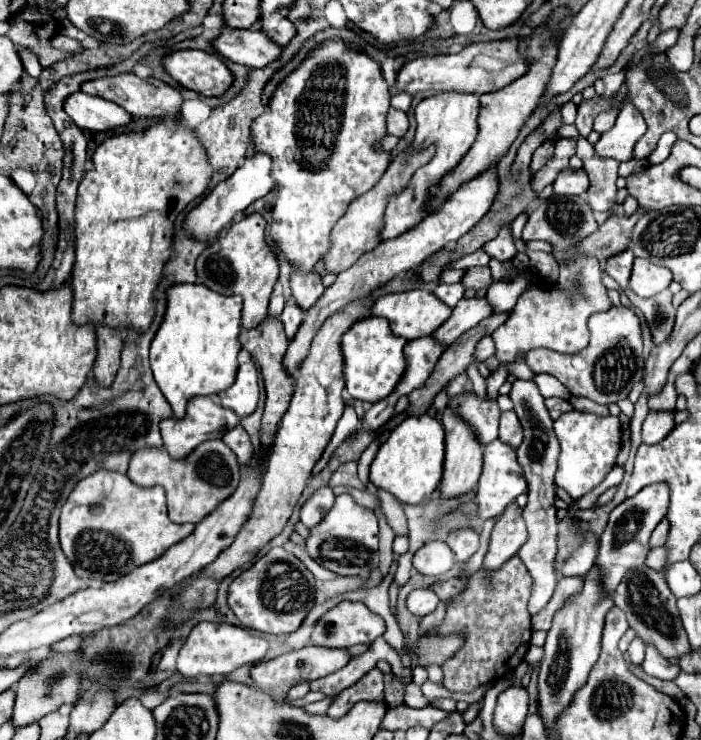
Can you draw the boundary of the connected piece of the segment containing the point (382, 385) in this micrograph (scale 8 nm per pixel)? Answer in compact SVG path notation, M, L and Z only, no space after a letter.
M369 317L355 323L341 341L341 349L345 355L345 383L349 395L363 403L377 403L389 397L407 369L403 347L405 339L395 337L383 317Z

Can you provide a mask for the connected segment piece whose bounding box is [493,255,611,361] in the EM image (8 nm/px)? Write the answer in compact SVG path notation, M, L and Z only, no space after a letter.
M579 255L575 261L559 263L559 269L559 289L531 285L531 289L527 289L519 297L507 323L503 323L493 333L493 341L497 347L495 357L499 361L513 361L519 353L527 353L537 347L575 353L585 349L585 345L589 343L587 319L593 313L611 309L607 289L601 283L601 265L593 257Z

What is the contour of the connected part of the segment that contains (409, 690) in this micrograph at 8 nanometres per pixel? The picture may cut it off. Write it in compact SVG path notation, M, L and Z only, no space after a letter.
M409 683L409 685L405 687L405 705L407 705L407 707L413 707L413 709L421 709L421 707L427 705L427 701L425 701L419 685Z

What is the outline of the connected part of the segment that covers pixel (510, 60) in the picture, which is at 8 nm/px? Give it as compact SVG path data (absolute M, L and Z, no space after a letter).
M483 41L483 43L465 45L461 53L421 57L405 63L405 67L397 75L397 87L407 93L433 89L439 93L457 91L457 93L483 95L513 83L515 79L525 75L525 71L529 71L529 63L519 53L519 41Z

